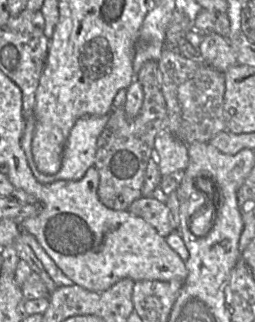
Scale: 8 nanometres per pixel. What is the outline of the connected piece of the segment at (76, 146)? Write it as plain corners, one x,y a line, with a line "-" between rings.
110,113
100,116
89,115
89,116
83,116
75,122
64,147
63,156
62,156
62,166
60,170
53,175
47,175
42,173
36,165
32,151
32,142
35,132
34,129
36,125
36,119
35,115
31,118
27,118
26,127
21,139
21,145
22,148
24,149
29,166
33,174
35,175
36,179
43,184
52,183
59,180
80,180
85,175
88,168
94,166
97,141
104,127
109,121
109,118
110,118

